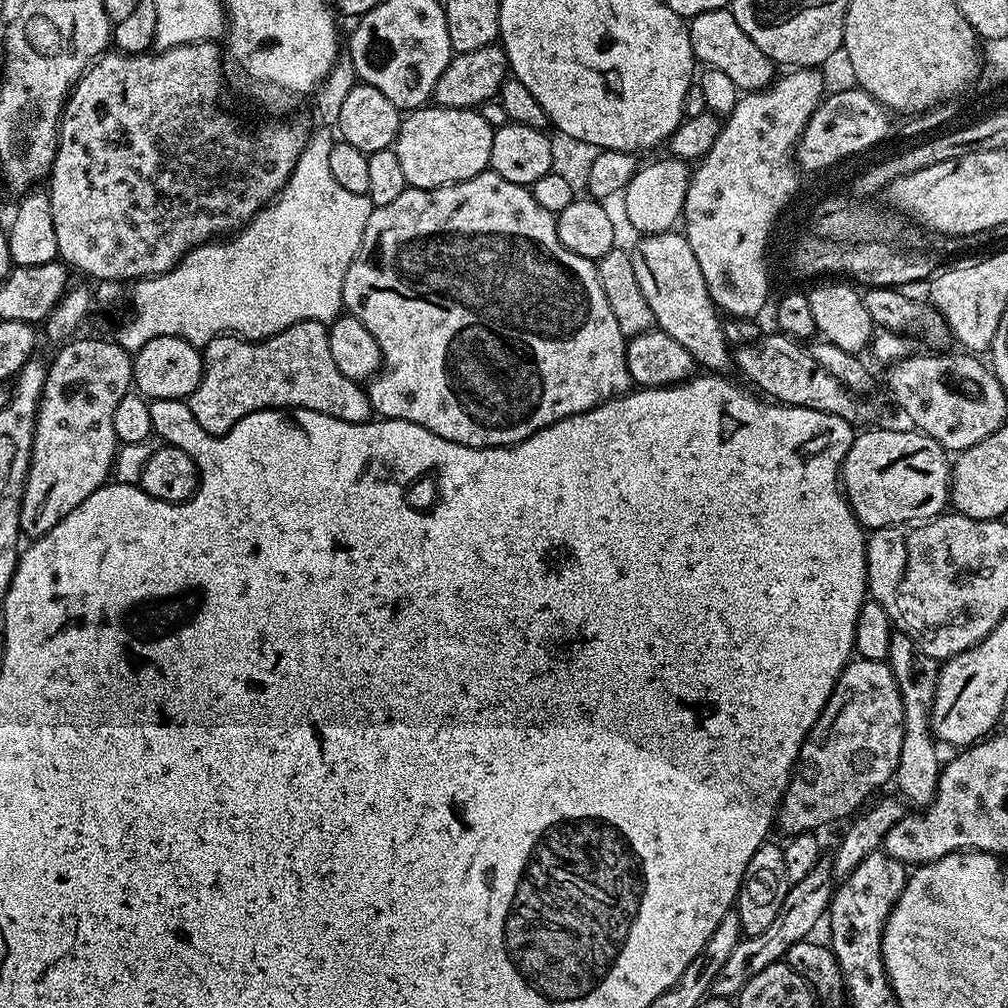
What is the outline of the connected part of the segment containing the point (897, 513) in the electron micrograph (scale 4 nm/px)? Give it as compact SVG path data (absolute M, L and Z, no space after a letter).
M869 427L867 430L864 430L864 431L869 430L869 432L864 432L861 434L861 436L859 433L859 435L857 435L855 439L853 439L852 445L850 446L850 450L848 451L848 453L846 454L846 458L844 459L844 461L842 461L840 465L840 482L844 489L845 496L848 497L848 504L852 508L852 513L856 515L856 517L858 518L858 522L860 524L863 524L865 529L875 530L877 528L889 528L890 526L894 526L895 524L914 524L914 523L923 522L926 520L933 520L935 516L941 515L941 513L943 513L945 509L949 507L949 504L950 504L950 489L952 486L952 470L950 467L949 453L945 452L944 448L938 442L934 442L934 438L930 438L926 433L921 432L919 430L907 430L908 432L903 432L903 430L900 428L872 428L872 429L871 428L872 427Z

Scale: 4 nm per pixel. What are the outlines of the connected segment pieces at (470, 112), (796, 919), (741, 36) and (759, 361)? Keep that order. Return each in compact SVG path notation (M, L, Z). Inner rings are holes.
M425 106L409 111L407 115L401 119L400 129L396 135L394 151L398 154L398 162L402 162L402 171L406 173L406 182L414 188L441 188L447 184L454 182L462 182L474 178L479 172L485 171L490 165L490 146L494 146L494 129L486 122L486 118L482 118L482 114L478 110L471 108L442 108L439 106Z
M822 858L806 874L806 878L795 881L785 891L782 907L774 921L770 922L769 929L764 930L760 935L743 937L733 953L726 960L726 965L718 974L718 978L712 983L712 992L715 996L726 996L729 998L739 995L746 981L749 981L754 974L761 973L766 966L779 963L787 954L788 948L798 941L807 939L810 933L827 915L828 907L832 902L834 891L833 861Z
M728 8L706 10L702 14L691 17L688 33L692 43L692 54L701 65L722 70L734 82L741 93L756 92L766 88L777 75L777 65L754 42L750 42L750 34L738 26L738 18Z
M785 334L776 336L761 335L759 340L739 345L734 352L734 364L744 371L745 376L753 380L765 397L792 408L809 408L834 414L853 426L867 425L872 416L872 408L863 395L852 392L830 370L826 370L812 356L803 343L797 342Z

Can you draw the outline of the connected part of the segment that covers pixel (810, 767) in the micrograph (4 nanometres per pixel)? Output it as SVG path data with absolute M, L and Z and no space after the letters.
M859 658L849 660L818 722L814 722L810 734L802 742L792 777L788 779L788 789L780 799L776 824L785 832L785 837L801 836L804 832L815 833L820 830L816 828L823 824L832 824L835 820L847 821L853 814L859 813L869 803L868 795L895 777L903 733L902 694L888 663Z

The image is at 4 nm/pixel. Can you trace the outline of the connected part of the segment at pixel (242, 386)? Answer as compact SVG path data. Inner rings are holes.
M303 320L277 336L255 342L235 334L216 336L203 345L202 355L204 376L186 402L198 426L215 436L229 432L246 414L267 408L305 408L351 424L373 419L367 391L338 370L330 358L327 327L313 320Z

